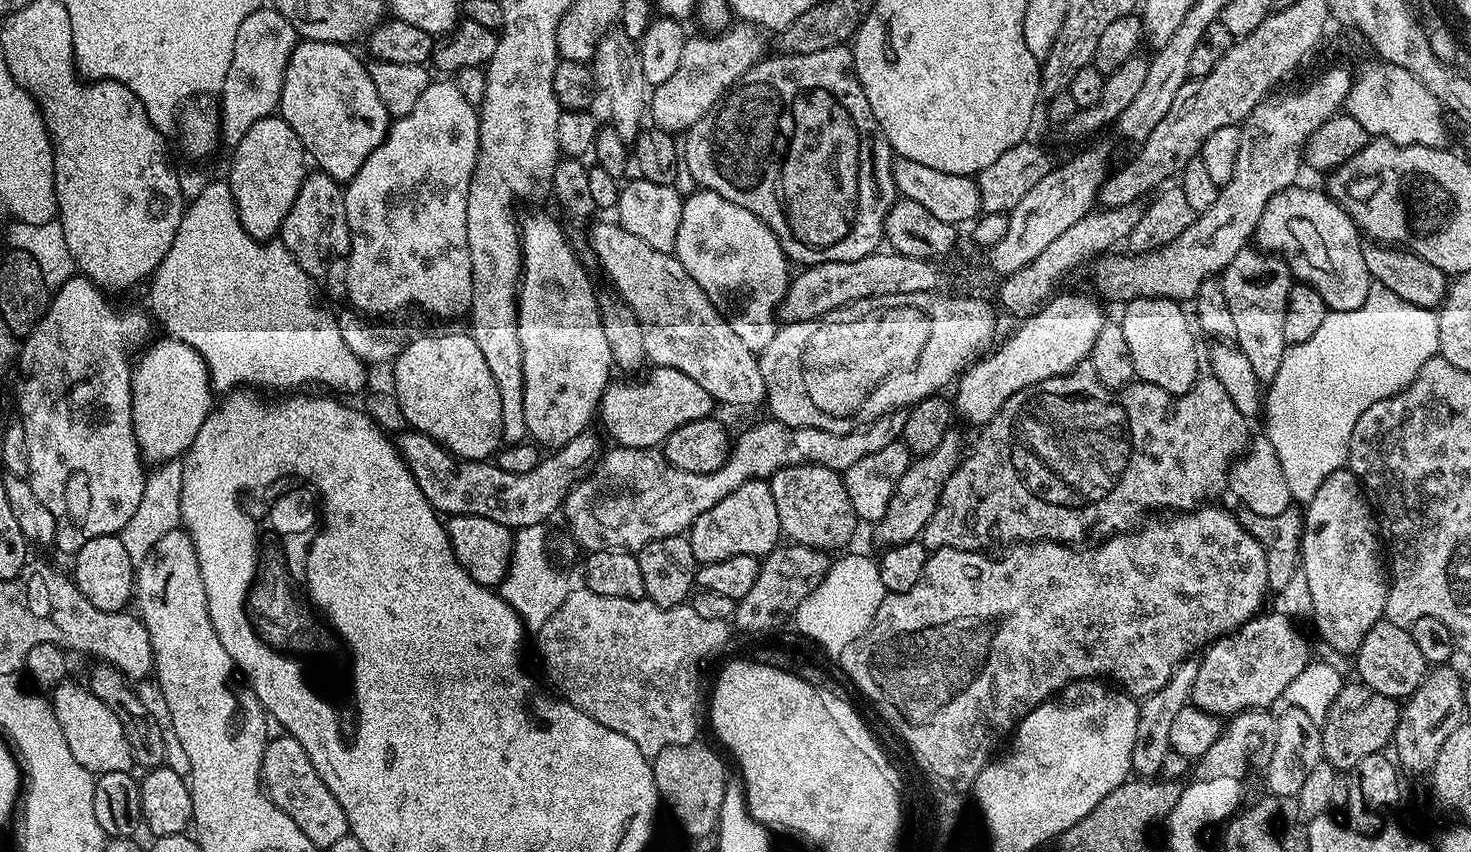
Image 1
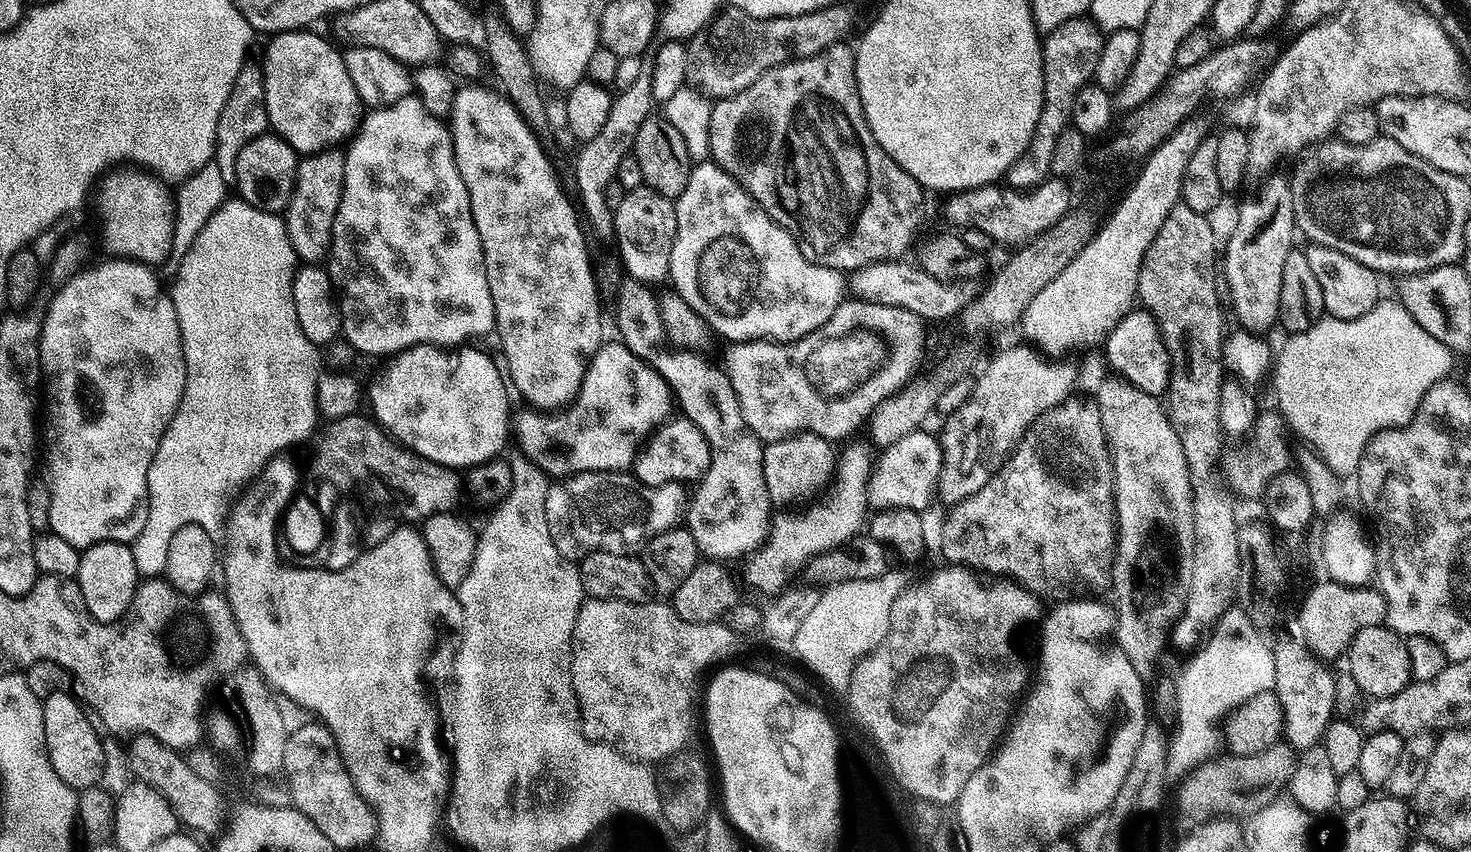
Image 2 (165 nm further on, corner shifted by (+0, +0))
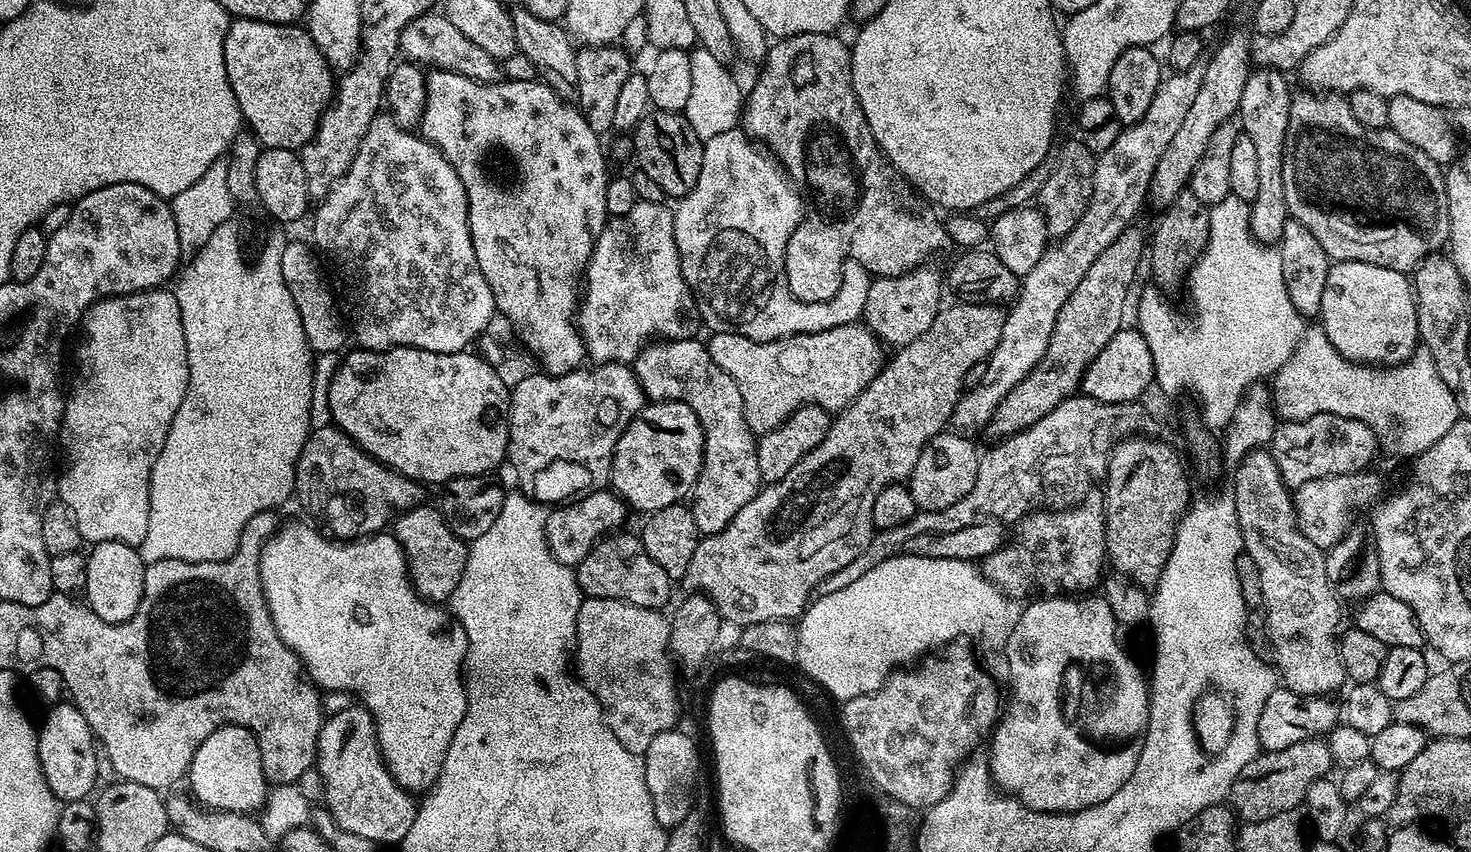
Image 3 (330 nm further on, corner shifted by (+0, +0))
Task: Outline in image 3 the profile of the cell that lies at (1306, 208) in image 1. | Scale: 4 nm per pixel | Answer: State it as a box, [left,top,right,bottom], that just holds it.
[1319,260,1418,366]

